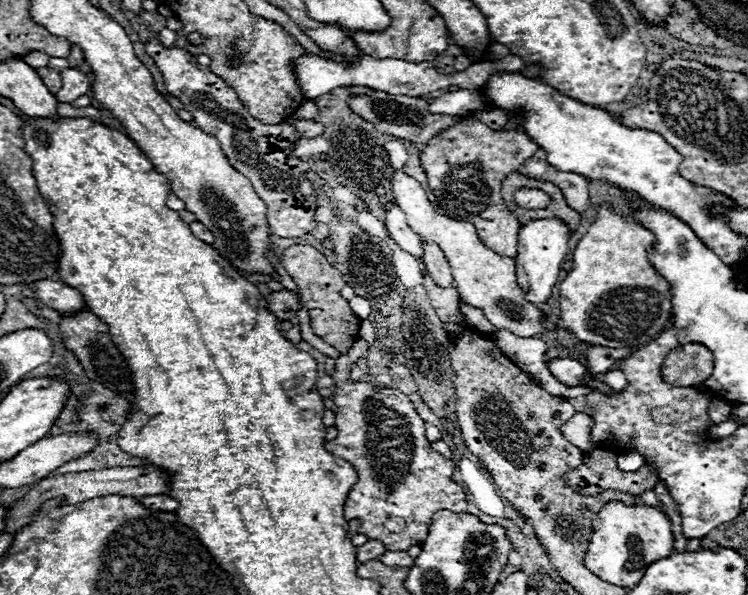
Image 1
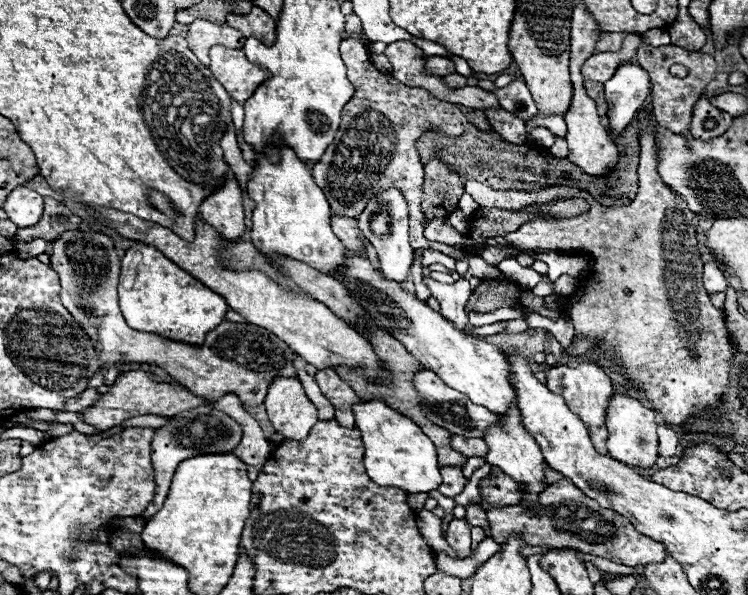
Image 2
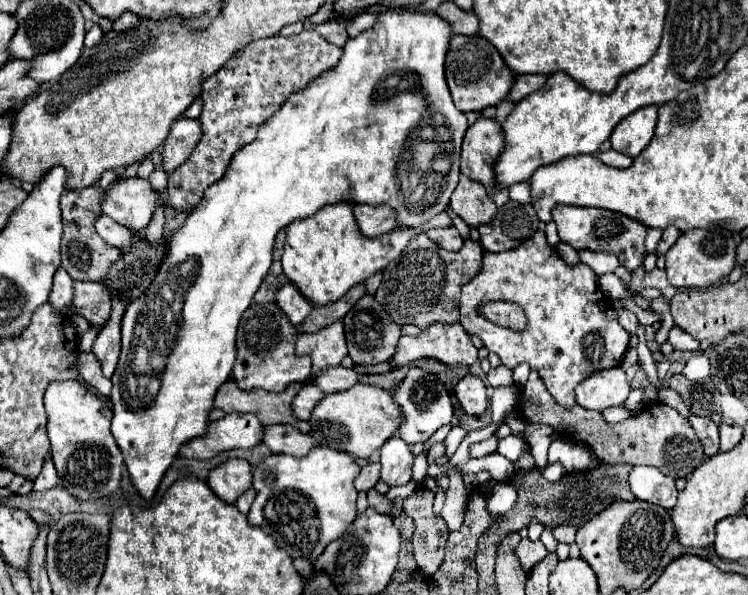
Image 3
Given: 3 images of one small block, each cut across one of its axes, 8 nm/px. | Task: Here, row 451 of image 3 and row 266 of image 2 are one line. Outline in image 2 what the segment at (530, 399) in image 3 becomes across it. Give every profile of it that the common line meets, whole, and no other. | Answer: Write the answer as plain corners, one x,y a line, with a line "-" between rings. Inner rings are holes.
644,108
638,110
638,118
642,122
640,132
640,166
638,166
638,178
640,188
636,198
626,206
612,206
606,208
600,202
596,202
588,192
576,188
576,186
546,186
538,190
492,190
476,180
468,180
464,184
464,190
482,206
482,208
504,208
504,210
520,210
530,204
546,202
546,200
558,200
558,198
586,198
590,204
590,212
580,214
576,218
566,220
540,220
534,218
526,224
522,224
516,232
506,234
506,242
512,246
518,246
522,250
562,250
562,252
578,252
590,254
594,260
594,268
590,278
586,280
584,296
580,296
578,302
570,308
570,318
576,328
576,336
590,336
600,338
596,348
616,358
616,362
630,370
624,372
628,380
636,382
640,390
644,392
646,400
652,404
654,410
658,410
666,424
680,426
686,424
690,416
700,416
702,410
722,408
722,394
728,386
728,370
732,360
730,350
730,338
724,324
722,310
714,308
710,304
710,298
702,286
702,258
698,252
698,240
696,240
696,214
690,212
686,202
676,196
668,184
664,184
656,172
658,166
658,146
656,146
656,134
654,134
654,120
650,114
644,112

